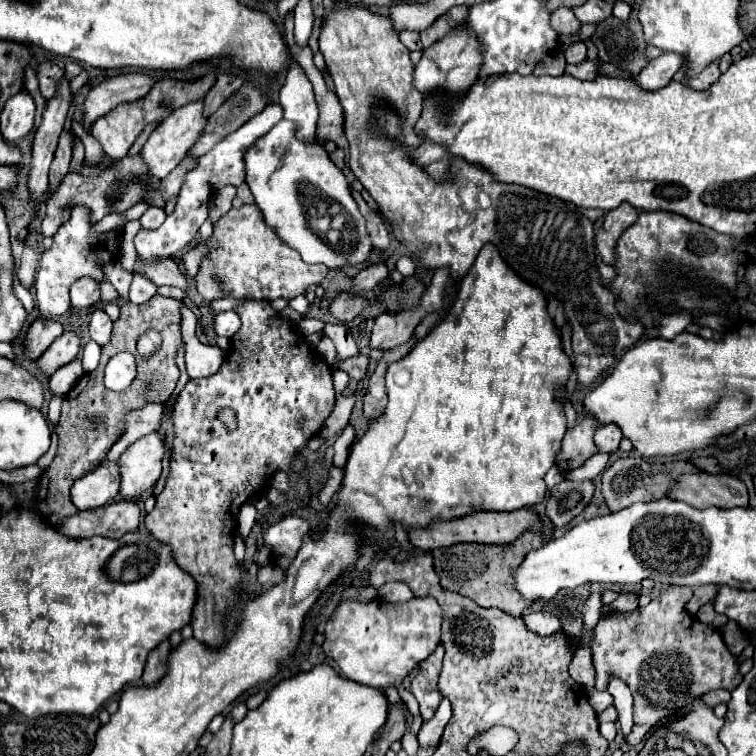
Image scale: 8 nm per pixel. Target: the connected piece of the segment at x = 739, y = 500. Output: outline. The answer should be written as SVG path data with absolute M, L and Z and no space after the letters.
M685 474L669 498L685 500L695 508L749 506L749 492L743 480L731 474Z

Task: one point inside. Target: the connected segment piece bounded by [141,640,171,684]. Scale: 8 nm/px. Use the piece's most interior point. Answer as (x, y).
(155, 668)

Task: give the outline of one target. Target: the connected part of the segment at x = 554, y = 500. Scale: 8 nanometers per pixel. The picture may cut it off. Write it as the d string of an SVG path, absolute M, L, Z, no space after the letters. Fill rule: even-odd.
M563 480L557 486L553 486L549 504L547 504L547 518L553 522L553 526L565 526L571 522L577 514L583 512L583 508L591 502L595 492L595 486L591 480Z

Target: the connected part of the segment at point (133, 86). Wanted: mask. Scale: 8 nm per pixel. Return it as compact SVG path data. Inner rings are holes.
M127 72L103 80L89 92L85 100L85 124L93 124L99 116L105 116L105 112L113 110L123 102L139 100L153 88L155 82L157 80L153 76L139 72Z

